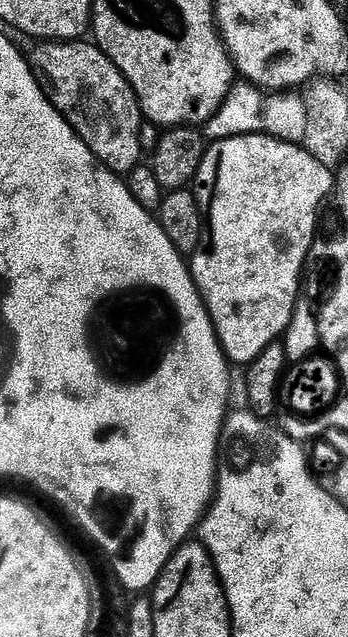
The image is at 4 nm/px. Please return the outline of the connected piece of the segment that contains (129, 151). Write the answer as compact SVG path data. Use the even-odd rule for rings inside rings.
M40 42L30 52L32 73L40 81L41 88L48 95L48 101L68 119L68 125L86 142L97 160L117 174L127 174L141 163L140 124L142 113L136 91L128 85L128 79L114 66L112 59L92 42Z

